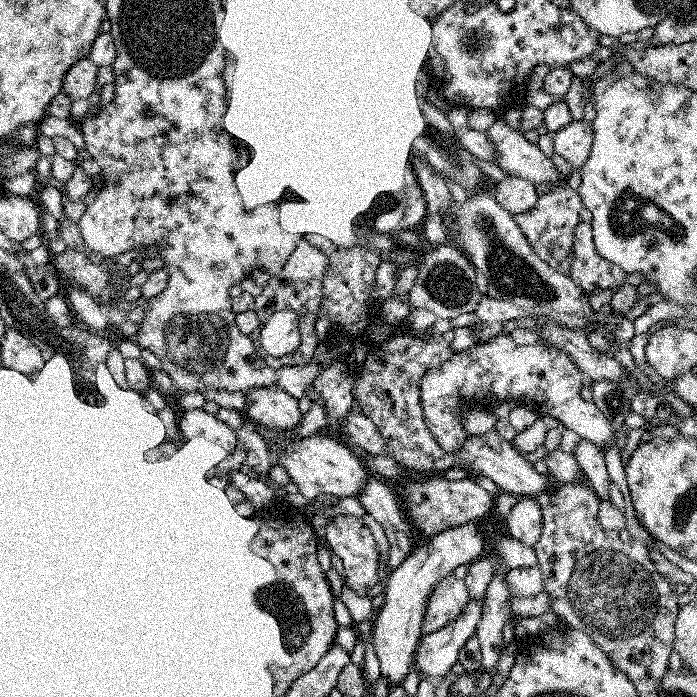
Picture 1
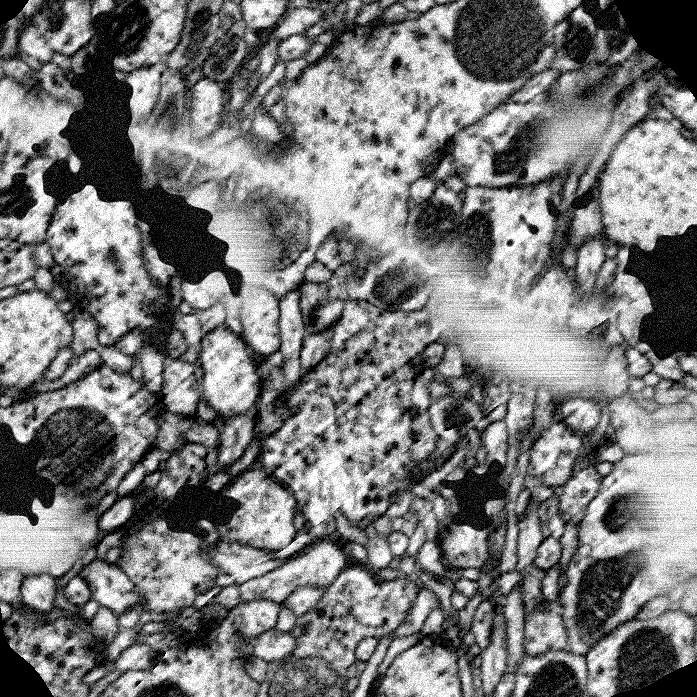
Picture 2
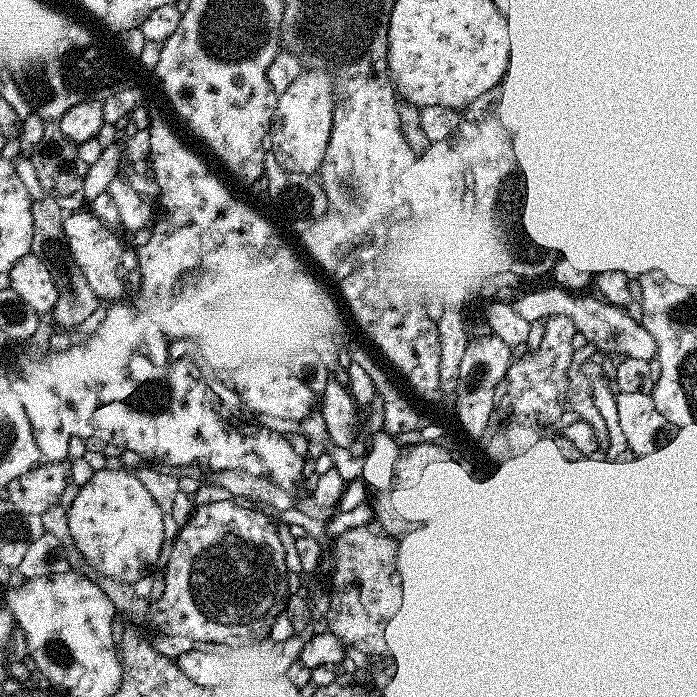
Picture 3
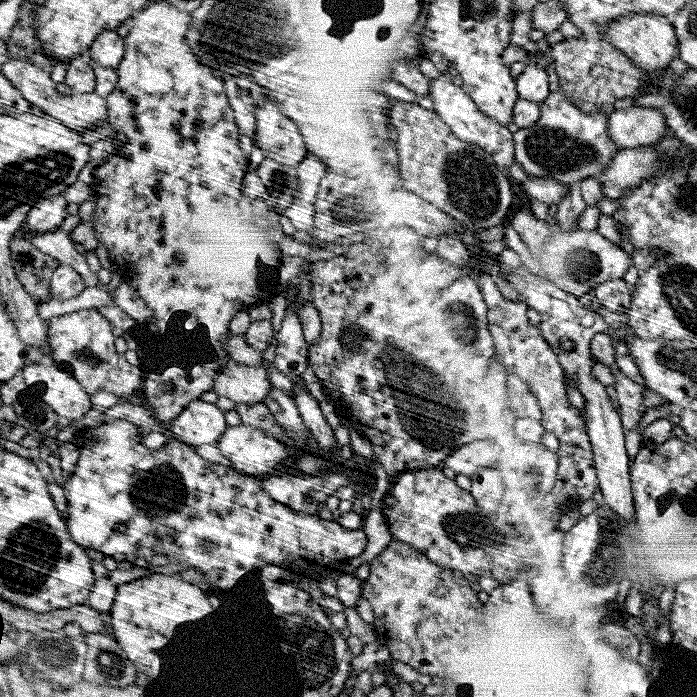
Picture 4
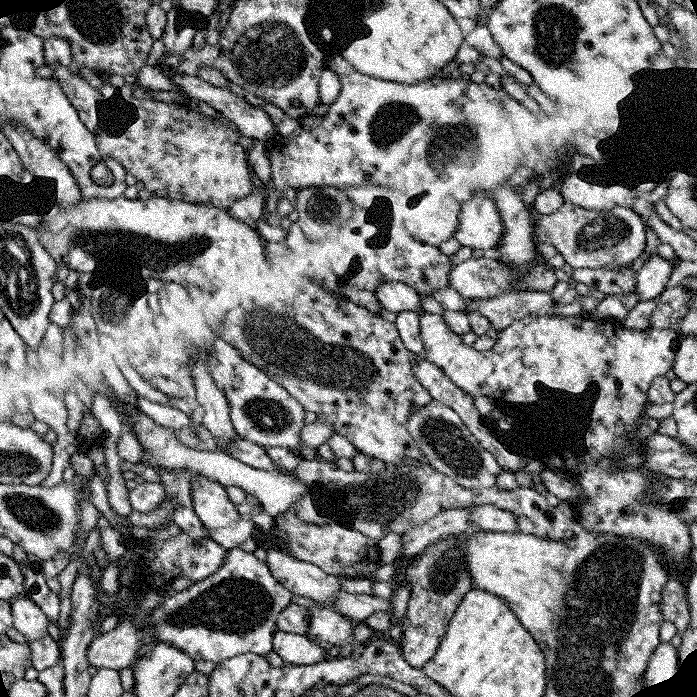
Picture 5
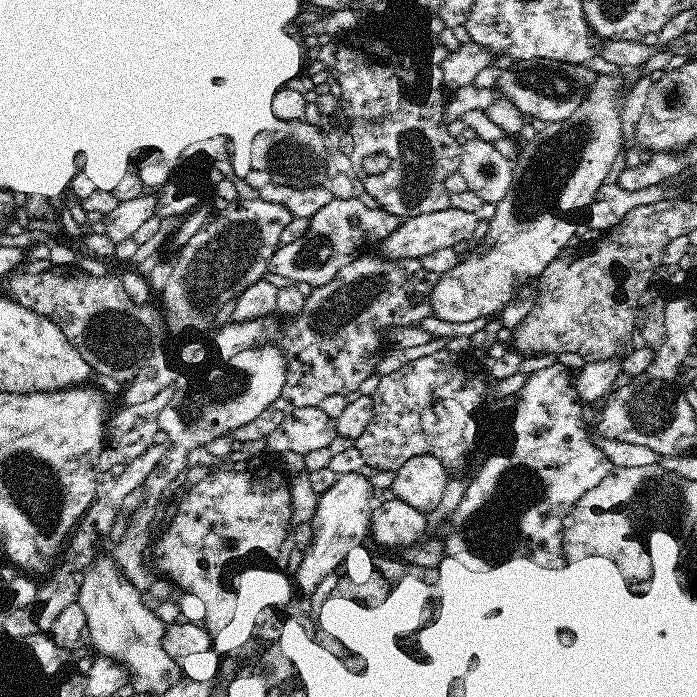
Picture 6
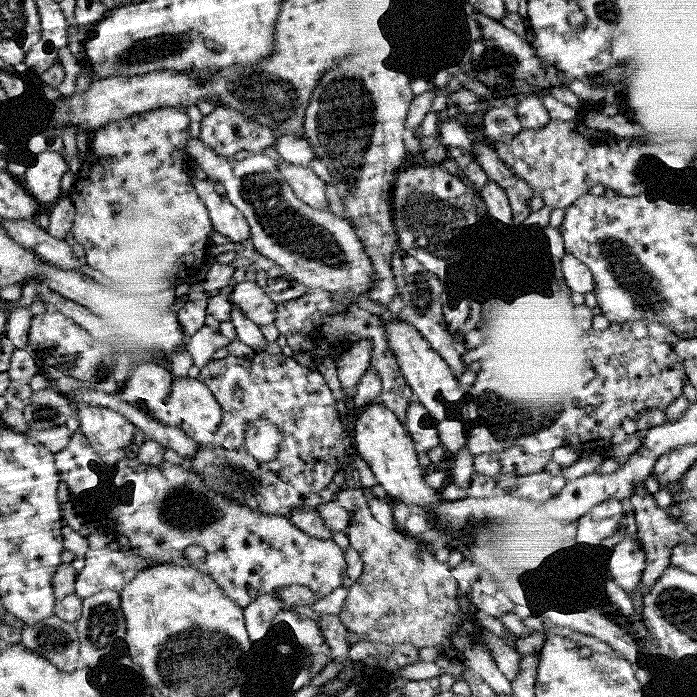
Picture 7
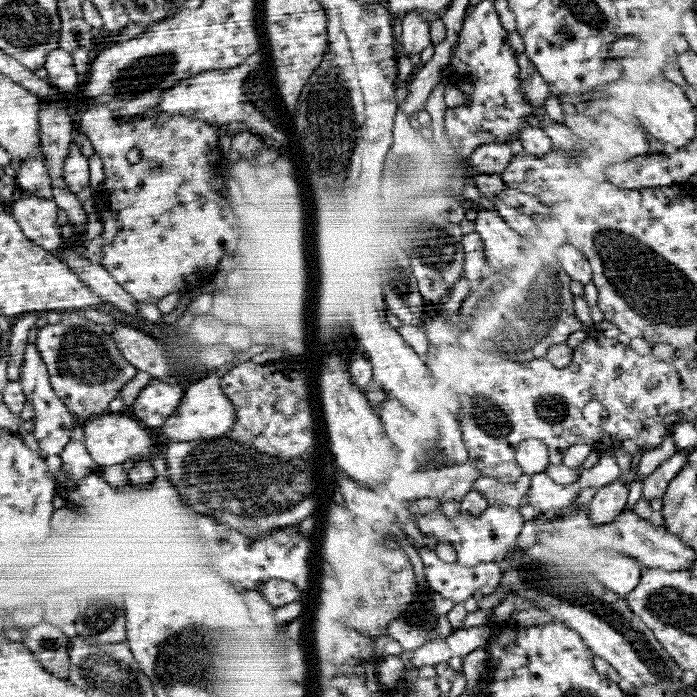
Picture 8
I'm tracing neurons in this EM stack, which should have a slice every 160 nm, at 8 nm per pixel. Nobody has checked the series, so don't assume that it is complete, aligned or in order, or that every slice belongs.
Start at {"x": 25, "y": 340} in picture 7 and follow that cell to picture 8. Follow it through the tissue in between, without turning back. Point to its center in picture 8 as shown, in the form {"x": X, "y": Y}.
{"x": 54, "y": 422}

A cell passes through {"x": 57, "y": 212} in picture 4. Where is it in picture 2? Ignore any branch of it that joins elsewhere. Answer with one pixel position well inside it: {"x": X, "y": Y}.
{"x": 264, "y": 8}

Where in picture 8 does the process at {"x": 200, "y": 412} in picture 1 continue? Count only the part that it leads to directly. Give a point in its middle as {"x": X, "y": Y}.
{"x": 162, "y": 400}

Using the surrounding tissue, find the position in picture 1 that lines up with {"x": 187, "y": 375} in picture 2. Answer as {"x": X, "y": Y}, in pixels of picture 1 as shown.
{"x": 274, "y": 489}

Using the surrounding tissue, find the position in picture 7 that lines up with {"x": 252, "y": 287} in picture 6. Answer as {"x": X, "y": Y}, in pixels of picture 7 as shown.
{"x": 398, "y": 247}

